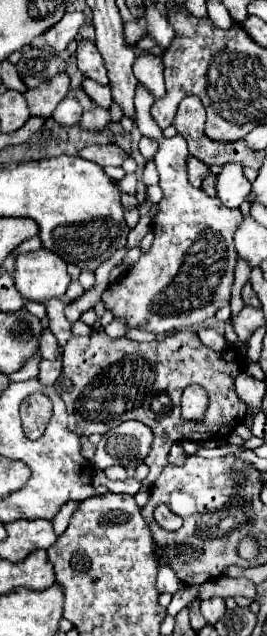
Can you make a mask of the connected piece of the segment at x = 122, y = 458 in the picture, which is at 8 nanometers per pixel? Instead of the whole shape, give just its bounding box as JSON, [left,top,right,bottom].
[92,422,152,470]

